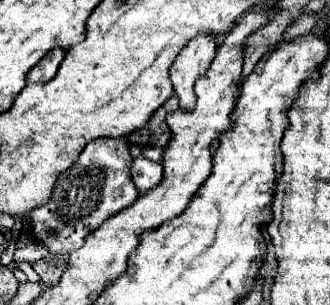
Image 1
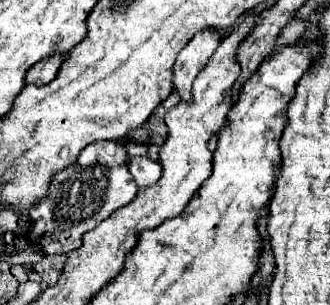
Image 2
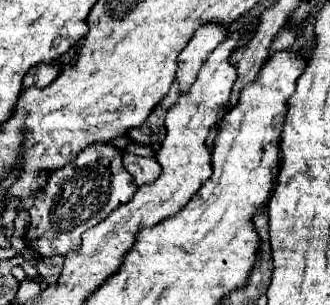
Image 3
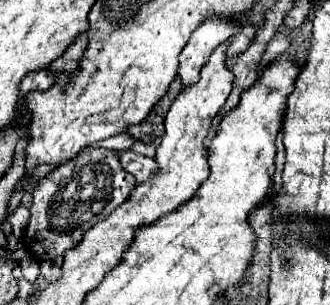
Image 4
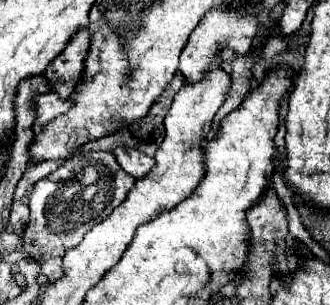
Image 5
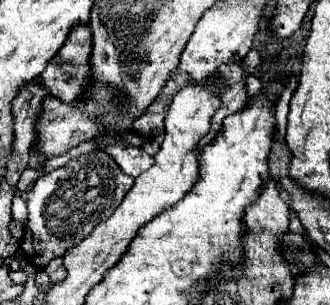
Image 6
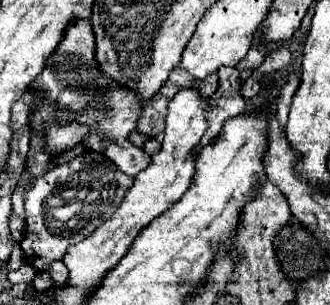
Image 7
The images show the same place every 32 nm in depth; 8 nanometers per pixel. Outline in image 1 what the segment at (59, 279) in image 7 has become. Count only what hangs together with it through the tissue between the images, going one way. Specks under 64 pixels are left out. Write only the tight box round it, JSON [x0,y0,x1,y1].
[32,254,68,287]

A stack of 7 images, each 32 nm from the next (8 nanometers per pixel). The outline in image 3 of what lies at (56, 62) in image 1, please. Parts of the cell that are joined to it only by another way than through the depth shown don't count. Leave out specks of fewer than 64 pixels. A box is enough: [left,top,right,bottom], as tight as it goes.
[22,62,60,88]

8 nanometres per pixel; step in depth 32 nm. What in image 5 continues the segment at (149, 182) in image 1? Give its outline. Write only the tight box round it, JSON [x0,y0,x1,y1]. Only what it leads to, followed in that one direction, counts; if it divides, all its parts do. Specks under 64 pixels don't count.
[112,148,156,178]

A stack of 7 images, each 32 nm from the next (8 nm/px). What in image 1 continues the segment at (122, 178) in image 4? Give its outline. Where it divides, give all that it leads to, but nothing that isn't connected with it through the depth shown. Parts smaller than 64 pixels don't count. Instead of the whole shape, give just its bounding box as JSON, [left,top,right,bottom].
[30,138,138,254]

